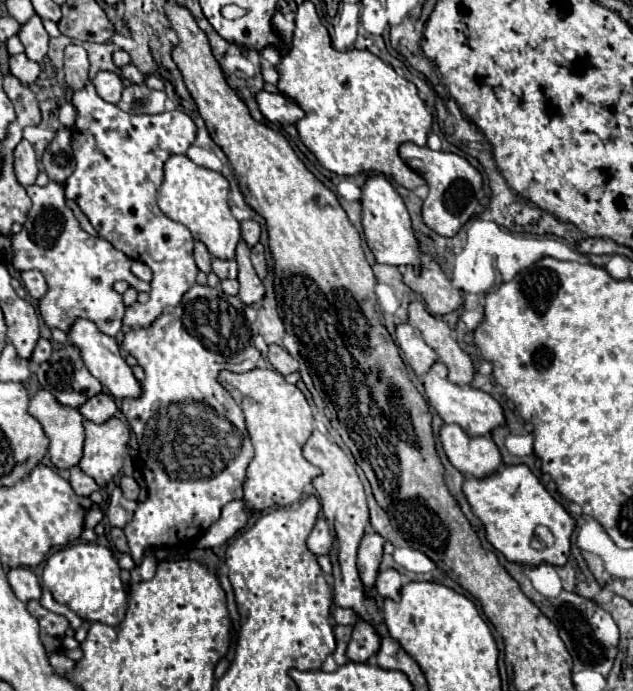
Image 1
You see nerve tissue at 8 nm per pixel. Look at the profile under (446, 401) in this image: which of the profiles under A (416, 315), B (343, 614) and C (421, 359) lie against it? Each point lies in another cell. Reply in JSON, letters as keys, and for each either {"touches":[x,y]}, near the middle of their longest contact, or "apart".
{"A":{"touches":[448,376]},"B":"apart","C":{"touches":[429,369]}}

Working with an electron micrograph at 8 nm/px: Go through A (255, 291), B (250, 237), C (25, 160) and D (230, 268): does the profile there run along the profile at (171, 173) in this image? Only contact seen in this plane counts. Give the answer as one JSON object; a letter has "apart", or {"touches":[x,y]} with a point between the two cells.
{"A":{"touches":[235,248]},"B":{"touches":[240,231]},"C":"apart","D":{"touches":[223,259]}}

